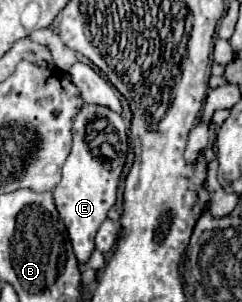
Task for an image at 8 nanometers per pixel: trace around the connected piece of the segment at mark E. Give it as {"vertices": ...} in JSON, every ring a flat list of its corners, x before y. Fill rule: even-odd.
{"vertices":[[84,103,72,119,72,151,62,167,62,179,54,187,54,205,72,241,78,261,88,261,94,251,94,235,106,219,108,209,116,203,116,189,126,163,128,137,122,117,102,105]]}

